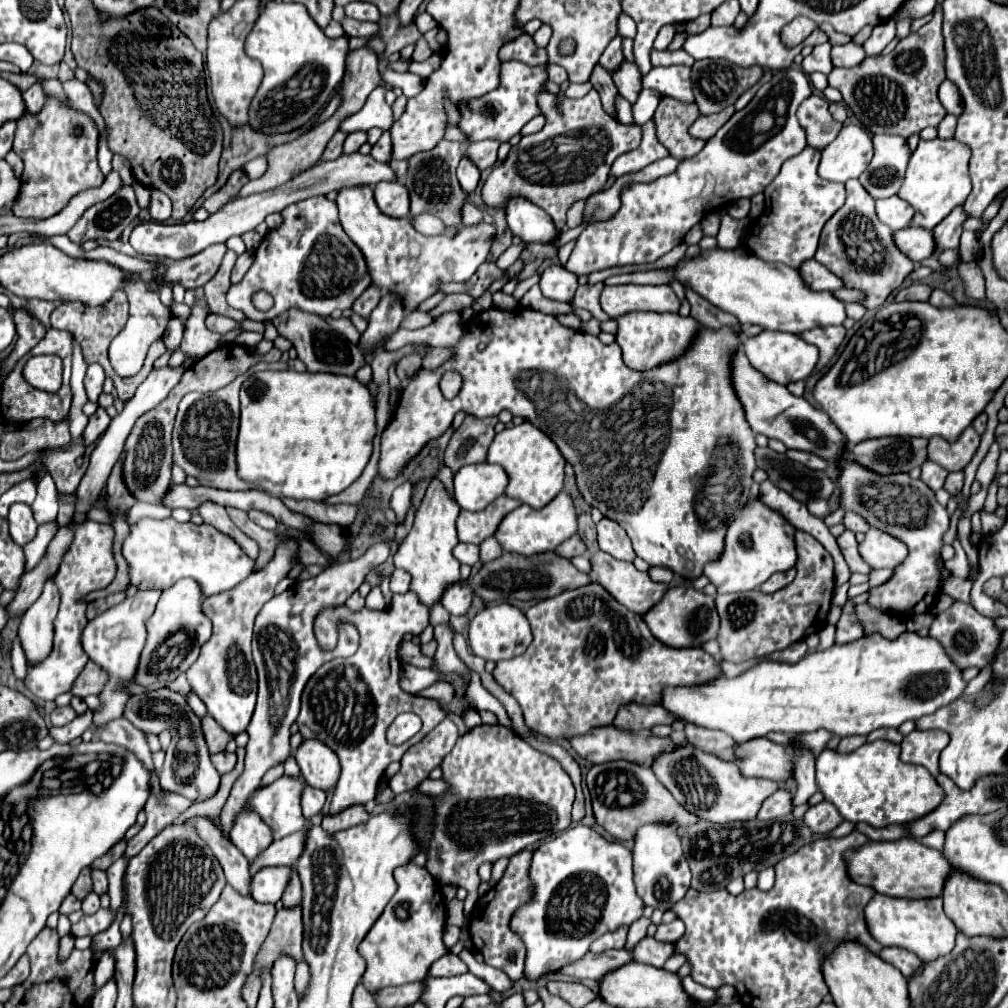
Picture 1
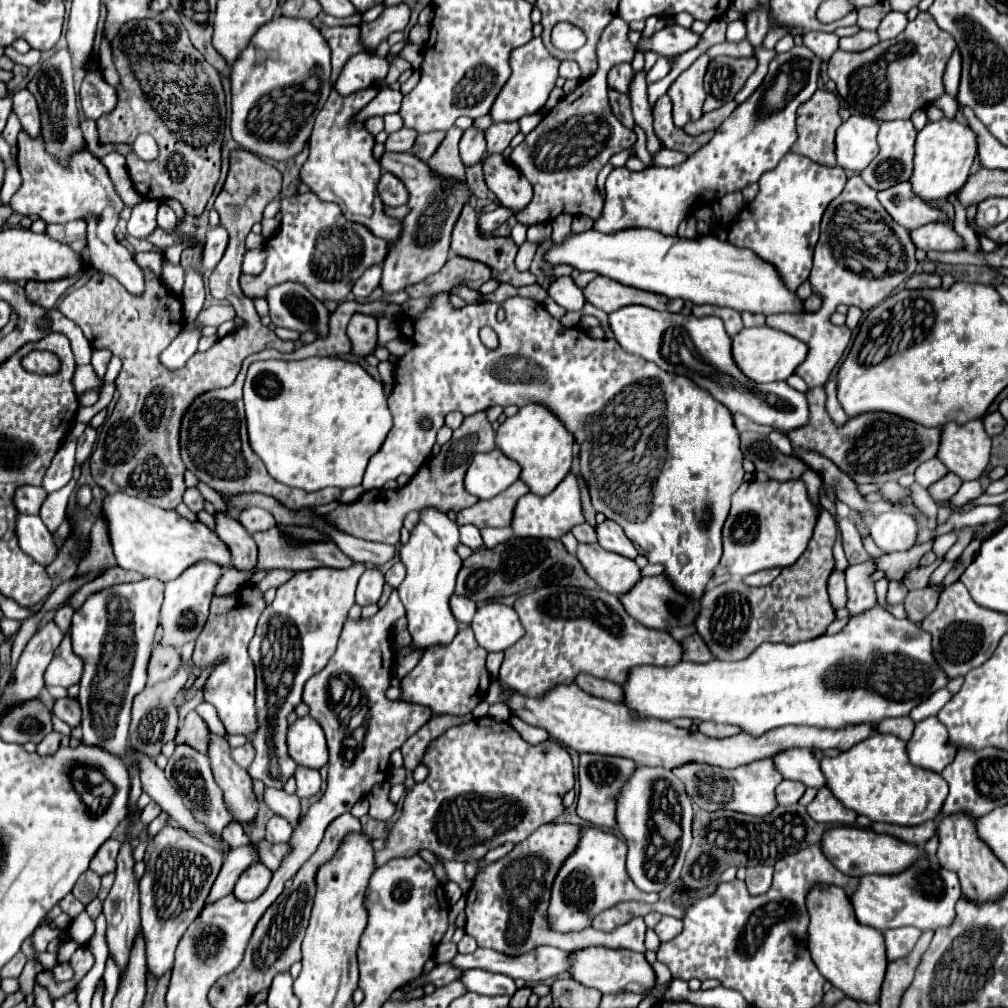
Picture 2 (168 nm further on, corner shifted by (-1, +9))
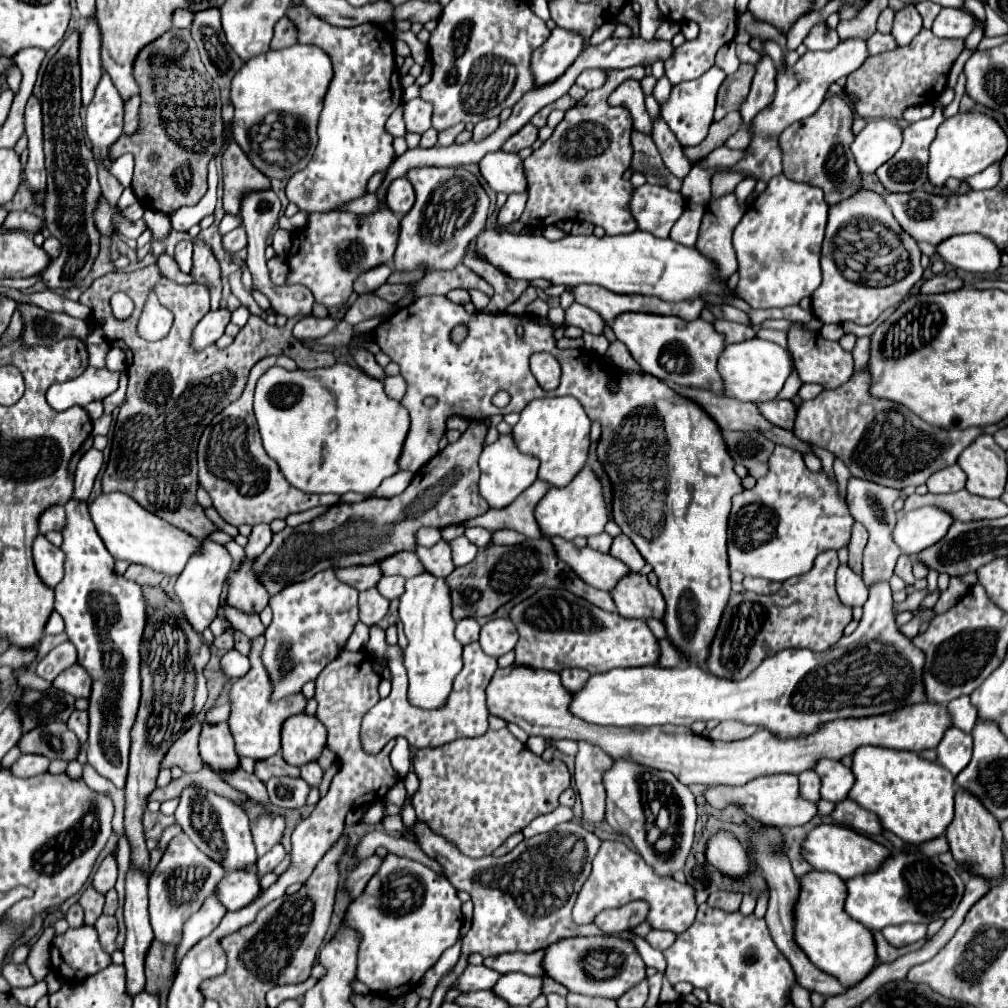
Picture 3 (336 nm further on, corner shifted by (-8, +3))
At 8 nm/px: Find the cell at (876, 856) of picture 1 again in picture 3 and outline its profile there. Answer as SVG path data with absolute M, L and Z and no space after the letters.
M818 825L814 827L802 841L802 857L816 869L816 871L830 871L830 873L836 873L840 875L840 879L850 879L850 877L856 877L856 875L862 875L862 873L872 873L880 867L880 861L884 861L890 851L872 841L870 837L866 835L860 835L852 829L846 829L846 827L840 827L840 825Z

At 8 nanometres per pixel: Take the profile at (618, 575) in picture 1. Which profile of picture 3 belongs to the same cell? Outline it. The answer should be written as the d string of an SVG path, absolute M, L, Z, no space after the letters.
M552 537L552 547L560 561L576 571L584 583L596 589L610 591L618 579L628 573L628 567L624 567L618 559L612 559L608 553L600 553L590 547L574 547L572 541L560 537Z

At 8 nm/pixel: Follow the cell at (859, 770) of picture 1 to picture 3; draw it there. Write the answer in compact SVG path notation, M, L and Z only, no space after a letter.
M860 747L854 755L852 773L856 775L856 783L850 791L850 799L854 799L860 807L876 813L882 821L882 827L904 839L912 845L922 845L930 839L944 835L948 825L954 819L954 777L940 763L932 763L922 759L914 751L884 751L882 747Z

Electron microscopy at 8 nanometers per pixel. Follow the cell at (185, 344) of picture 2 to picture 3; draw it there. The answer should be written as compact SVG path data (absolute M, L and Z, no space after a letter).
M216 309L216 311L208 311L202 321L196 325L194 335L192 335L192 347L194 349L204 349L210 343L218 341L226 329L226 325L230 323L230 309Z

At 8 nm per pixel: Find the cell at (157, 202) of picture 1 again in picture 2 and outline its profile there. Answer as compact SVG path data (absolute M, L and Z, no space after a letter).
M161 203L159 205L159 213L157 213L157 225L161 229L165 229L165 231L171 231L175 227L175 221L177 221L175 211L167 203Z

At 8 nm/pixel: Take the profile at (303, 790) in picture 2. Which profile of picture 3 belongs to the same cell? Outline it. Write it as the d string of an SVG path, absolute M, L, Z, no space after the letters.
M316 761L302 765L300 771L302 771L302 779L304 779L310 787L318 787L318 785L320 785L320 781L322 781L322 769L320 769L320 765L318 765Z

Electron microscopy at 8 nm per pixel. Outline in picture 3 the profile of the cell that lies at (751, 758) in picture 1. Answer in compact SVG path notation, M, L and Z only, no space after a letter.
M822 759L816 765L816 773L822 777L822 799L832 801L832 803L840 803L848 797L848 791L854 785L854 773L844 767L840 761L830 761L830 759Z

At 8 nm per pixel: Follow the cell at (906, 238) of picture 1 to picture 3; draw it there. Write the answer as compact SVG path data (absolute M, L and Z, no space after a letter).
M980 233L956 235L952 239L946 239L946 243L940 243L936 251L946 263L972 273L996 271L1002 257L1002 251L992 243L992 239L986 239Z

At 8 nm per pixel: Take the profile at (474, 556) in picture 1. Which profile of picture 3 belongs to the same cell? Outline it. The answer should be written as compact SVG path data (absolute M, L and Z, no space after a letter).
M468 527L464 535L478 547L486 547L490 543L490 539L492 539L492 533L488 529L484 529L484 527Z

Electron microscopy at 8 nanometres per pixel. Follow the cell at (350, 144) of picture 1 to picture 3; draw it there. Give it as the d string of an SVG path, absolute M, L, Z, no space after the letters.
M402 105L394 111L394 115L388 119L388 123L386 123L386 127L388 127L388 133L390 135L394 135L394 137L402 137L404 133L406 133L406 127L404 127L404 109L402 109Z

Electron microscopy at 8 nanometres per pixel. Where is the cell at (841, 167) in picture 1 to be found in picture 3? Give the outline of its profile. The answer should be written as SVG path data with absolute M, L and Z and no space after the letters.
M872 119L856 135L852 153L862 173L874 173L902 145L902 127L892 119Z

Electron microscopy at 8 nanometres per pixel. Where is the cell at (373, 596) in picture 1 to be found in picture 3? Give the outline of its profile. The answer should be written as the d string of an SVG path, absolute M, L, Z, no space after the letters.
M370 627L370 641L366 651L374 657L386 657L388 669L392 673L390 697L380 699L362 719L360 743L366 753L370 755L380 753L384 745L398 735L406 737L412 747L426 749L426 747L442 747L462 737L480 737L488 731L488 709L486 709L484 691L494 671L498 669L498 663L490 655L484 655L478 643L470 643L468 647L464 647L464 669L454 679L454 689L452 689L452 695L448 697L448 707L442 707L440 711L416 711L416 707L408 707L408 697L406 697L408 677L402 665L402 649L398 645L394 647L386 645L384 631L380 627Z

